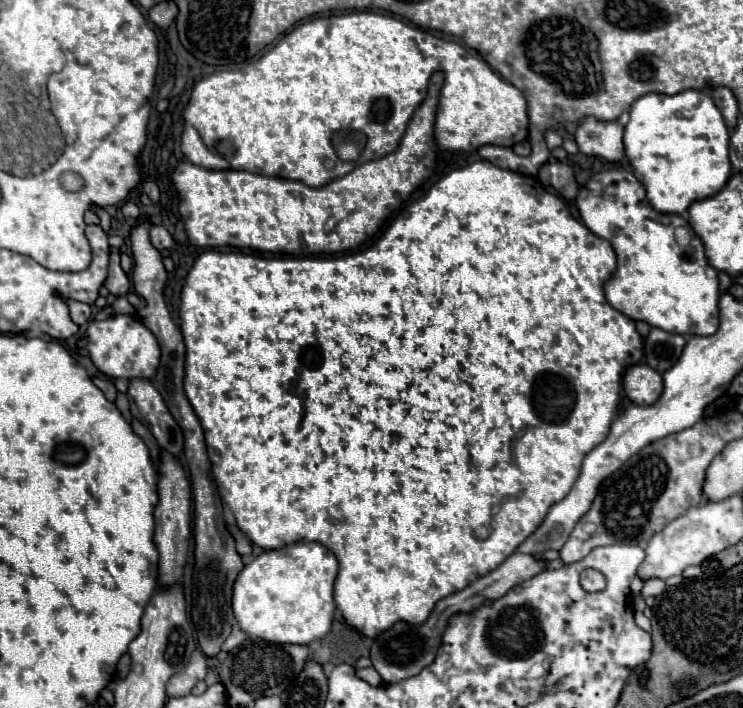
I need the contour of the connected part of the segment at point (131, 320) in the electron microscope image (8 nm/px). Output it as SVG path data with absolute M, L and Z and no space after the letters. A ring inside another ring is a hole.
M113 315L111 319L105 321L89 321L87 331L85 331L85 339L87 339L87 351L91 361L95 363L95 367L117 379L153 379L159 367L159 345L157 339L153 337L153 333L149 333L149 329L133 315Z

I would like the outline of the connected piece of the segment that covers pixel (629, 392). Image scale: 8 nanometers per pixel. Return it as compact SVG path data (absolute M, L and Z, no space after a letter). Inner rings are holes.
M645 363L631 365L623 377L625 395L639 405L651 405L659 399L663 389L663 379L655 369L649 369Z

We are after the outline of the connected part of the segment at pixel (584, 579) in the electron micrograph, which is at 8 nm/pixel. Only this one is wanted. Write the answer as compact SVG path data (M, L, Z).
M585 569L581 573L581 585L585 591L603 591L605 589L605 577L595 569Z

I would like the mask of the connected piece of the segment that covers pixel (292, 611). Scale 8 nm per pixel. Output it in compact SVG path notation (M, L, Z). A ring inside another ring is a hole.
M293 543L283 549L265 551L255 557L249 565L243 567L235 585L233 585L233 613L239 627L269 643L293 643L309 645L315 639L325 637L331 631L335 601L333 601L333 583L337 577L337 557L321 543Z

